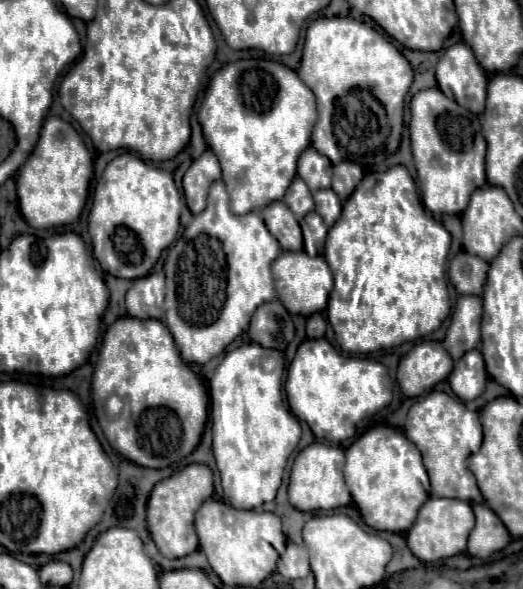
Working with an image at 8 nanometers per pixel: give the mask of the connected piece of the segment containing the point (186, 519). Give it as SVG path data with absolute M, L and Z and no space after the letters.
M189 464L171 478L155 484L147 502L147 528L165 558L183 558L197 550L197 534L193 526L199 506L213 496L213 472L205 464Z

